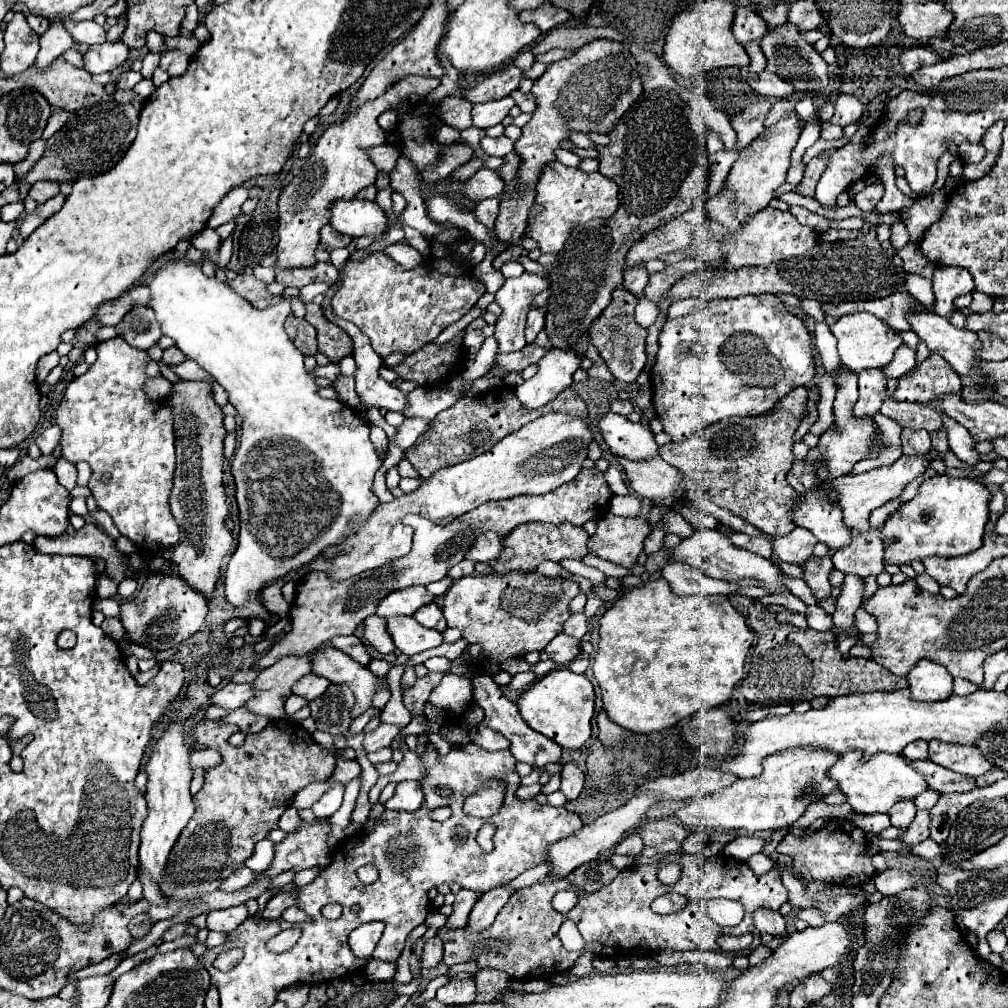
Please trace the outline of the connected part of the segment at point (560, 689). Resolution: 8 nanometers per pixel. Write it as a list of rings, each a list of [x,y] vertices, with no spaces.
[[[554,669],[542,677],[518,699],[522,719],[538,733],[556,741],[560,747],[580,749],[590,737],[590,721],[594,715],[594,687],[586,675],[576,675],[570,669]]]

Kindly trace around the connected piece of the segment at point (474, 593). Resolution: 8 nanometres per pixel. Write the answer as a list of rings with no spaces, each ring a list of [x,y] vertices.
[[[538,571],[534,573],[498,573],[498,575],[466,575],[446,591],[442,597],[442,613],[448,621],[448,627],[460,629],[462,639],[468,645],[480,645],[480,659],[470,663],[474,673],[490,671],[492,665],[502,665],[508,659],[524,657],[530,651],[544,651],[544,647],[562,633],[564,621],[570,617],[570,601],[580,595],[582,589],[576,581],[564,577],[546,577]]]

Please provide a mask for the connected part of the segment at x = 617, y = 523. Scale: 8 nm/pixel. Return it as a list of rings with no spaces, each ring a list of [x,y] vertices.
[[[606,513],[598,519],[598,529],[588,541],[588,553],[632,569],[644,549],[650,525],[642,517],[624,519]]]

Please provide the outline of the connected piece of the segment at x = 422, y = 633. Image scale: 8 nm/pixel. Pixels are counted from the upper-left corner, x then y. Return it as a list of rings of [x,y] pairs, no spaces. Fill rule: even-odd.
[[[392,617],[388,619],[386,627],[396,647],[406,655],[416,655],[442,643],[442,633],[422,627],[414,617]]]

